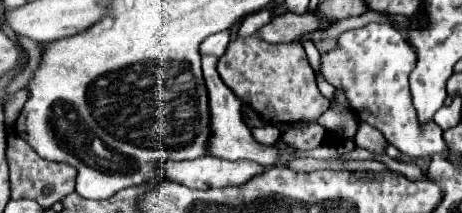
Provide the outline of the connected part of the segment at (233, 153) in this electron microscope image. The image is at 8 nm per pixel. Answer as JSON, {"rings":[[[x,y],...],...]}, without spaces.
{"rings":[[[203,56],[201,62],[203,62],[203,78],[207,86],[207,96],[209,96],[209,108],[211,108],[211,142],[207,146],[207,154],[223,158],[223,160],[251,160],[261,166],[273,166],[273,164],[285,162],[285,158],[277,152],[275,146],[263,146],[253,140],[251,130],[241,120],[241,100],[223,84],[223,80],[219,78],[215,70],[217,58]]]}

